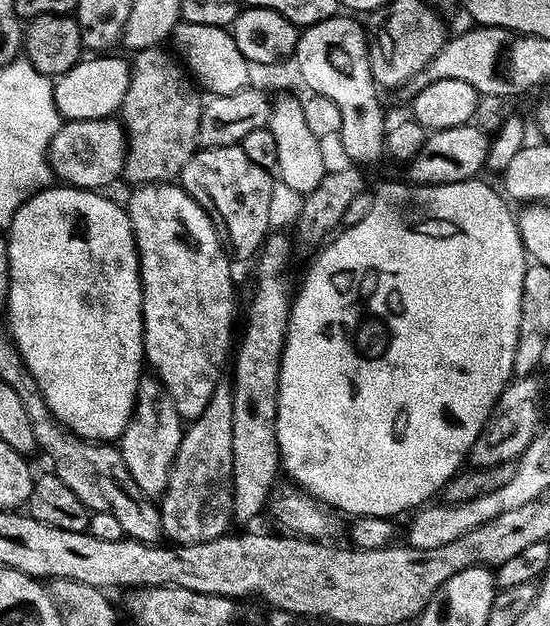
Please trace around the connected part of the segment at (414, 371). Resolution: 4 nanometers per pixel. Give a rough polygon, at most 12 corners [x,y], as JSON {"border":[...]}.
{"border":[[481,181],[320,247],[288,481],[416,511],[514,377],[527,255]]}

